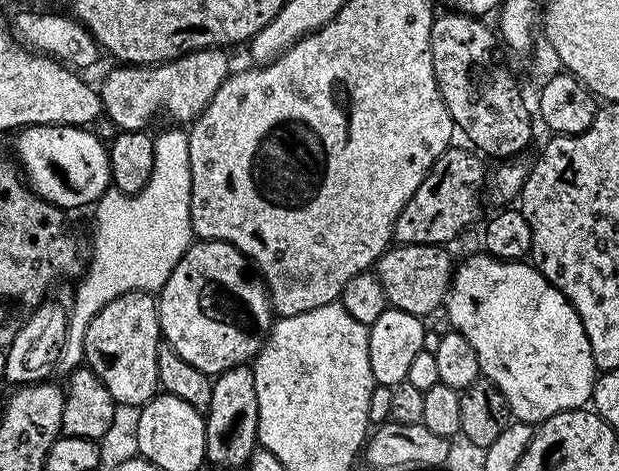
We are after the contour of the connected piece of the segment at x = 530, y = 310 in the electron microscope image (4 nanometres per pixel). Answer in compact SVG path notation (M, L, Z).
M486 253L469 256L454 268L446 311L450 330L472 345L482 378L501 389L518 422L538 425L557 413L583 409L592 402L597 368L585 325L581 325L571 302L530 262L495 259Z

